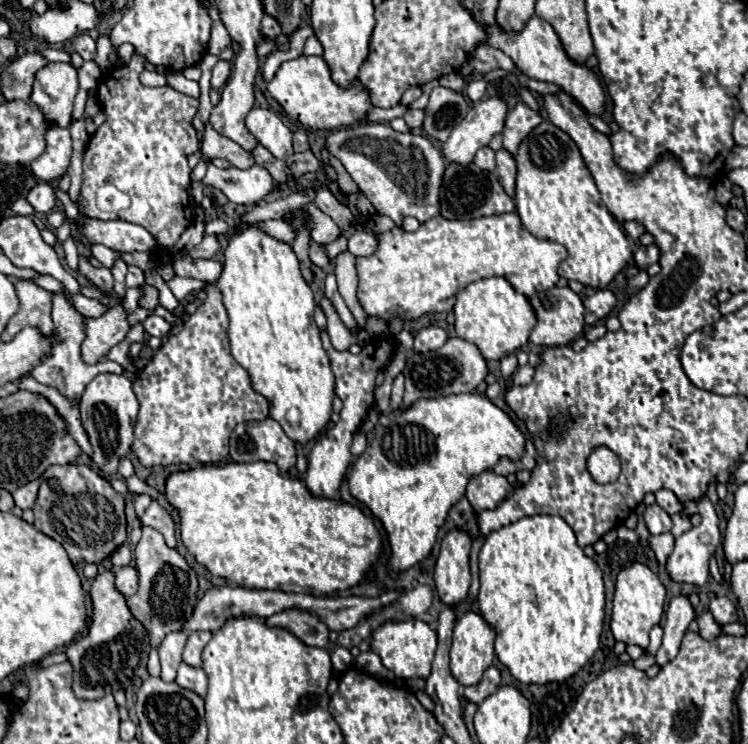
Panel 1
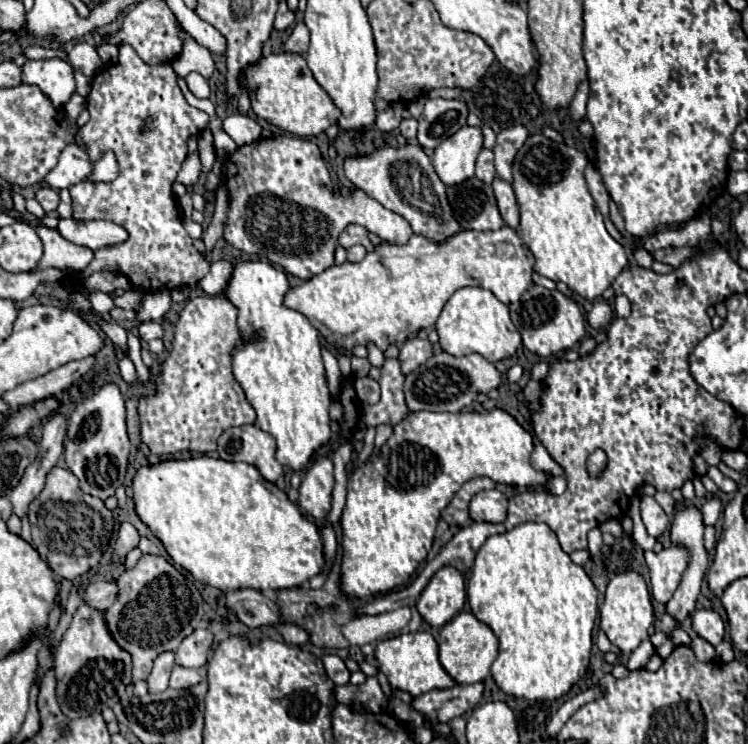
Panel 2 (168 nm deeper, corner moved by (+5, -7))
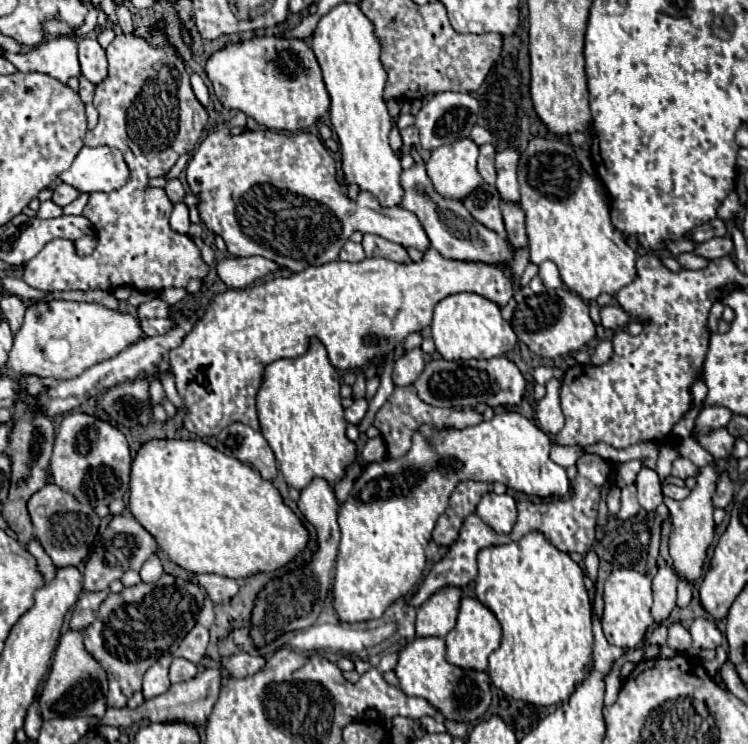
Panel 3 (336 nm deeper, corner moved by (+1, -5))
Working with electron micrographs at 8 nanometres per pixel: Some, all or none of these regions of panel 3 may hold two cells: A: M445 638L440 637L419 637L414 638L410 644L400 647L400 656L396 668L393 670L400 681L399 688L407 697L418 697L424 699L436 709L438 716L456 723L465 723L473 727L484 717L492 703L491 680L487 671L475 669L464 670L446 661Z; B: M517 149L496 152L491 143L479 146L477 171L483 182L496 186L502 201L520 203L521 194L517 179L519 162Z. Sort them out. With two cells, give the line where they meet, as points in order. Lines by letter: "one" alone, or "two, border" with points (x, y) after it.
A: one
B: two, border (497, 152), (494, 157), (495, 185)

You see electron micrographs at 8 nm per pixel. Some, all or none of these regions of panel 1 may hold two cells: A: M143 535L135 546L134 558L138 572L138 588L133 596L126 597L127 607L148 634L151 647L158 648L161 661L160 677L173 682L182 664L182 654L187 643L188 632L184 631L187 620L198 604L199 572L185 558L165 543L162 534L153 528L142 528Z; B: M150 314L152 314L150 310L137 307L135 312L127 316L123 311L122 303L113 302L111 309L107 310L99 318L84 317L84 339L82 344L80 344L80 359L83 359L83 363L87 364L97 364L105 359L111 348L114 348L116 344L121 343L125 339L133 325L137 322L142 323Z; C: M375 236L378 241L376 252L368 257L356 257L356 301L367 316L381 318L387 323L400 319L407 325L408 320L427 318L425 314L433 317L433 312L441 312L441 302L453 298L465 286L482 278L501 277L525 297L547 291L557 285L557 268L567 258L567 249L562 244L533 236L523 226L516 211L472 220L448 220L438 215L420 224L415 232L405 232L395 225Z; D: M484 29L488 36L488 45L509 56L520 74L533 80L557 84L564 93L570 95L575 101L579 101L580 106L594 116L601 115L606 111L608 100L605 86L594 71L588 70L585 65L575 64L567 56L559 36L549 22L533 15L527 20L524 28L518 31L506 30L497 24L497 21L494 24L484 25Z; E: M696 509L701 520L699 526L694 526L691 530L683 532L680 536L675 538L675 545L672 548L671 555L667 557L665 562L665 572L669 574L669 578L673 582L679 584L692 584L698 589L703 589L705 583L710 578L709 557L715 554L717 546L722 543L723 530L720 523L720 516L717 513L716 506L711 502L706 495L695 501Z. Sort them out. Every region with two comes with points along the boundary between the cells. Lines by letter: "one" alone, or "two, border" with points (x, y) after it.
A: two, border (183, 631), (170, 632), (158, 647)
B: one
C: one
D: one
E: one

